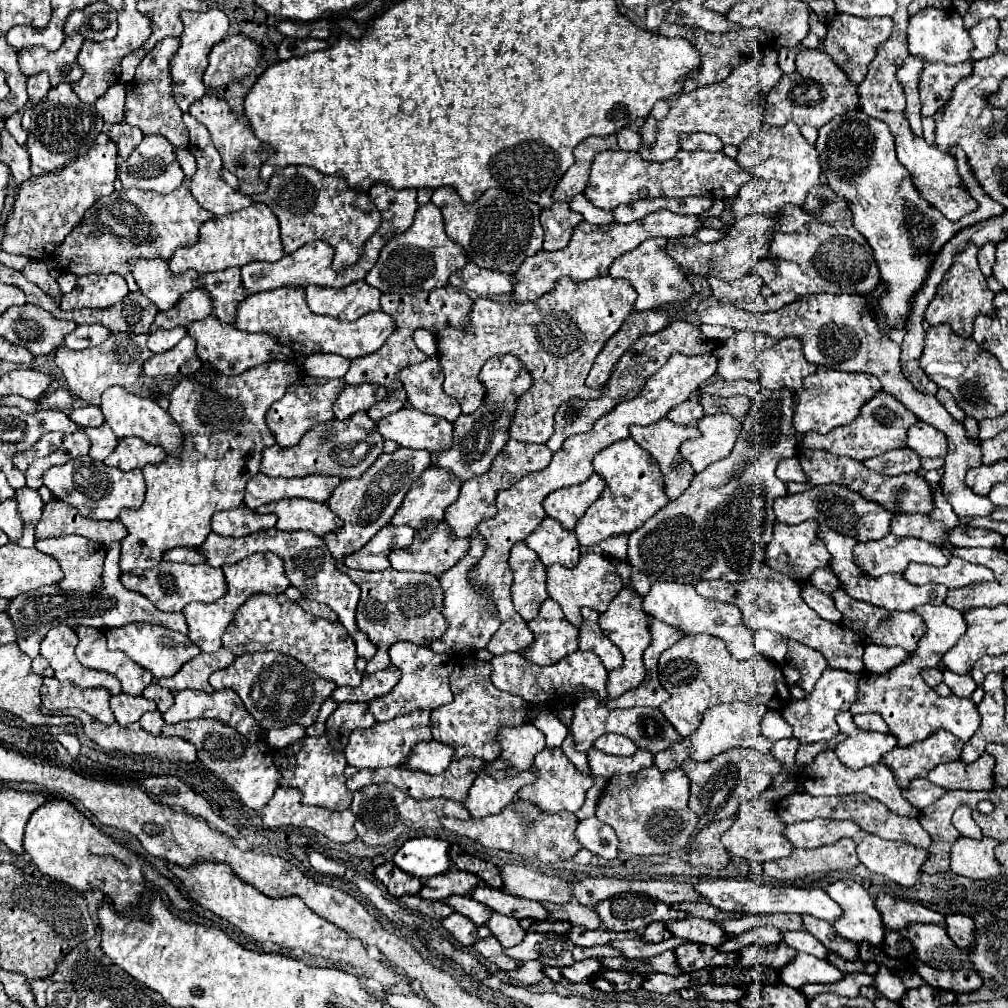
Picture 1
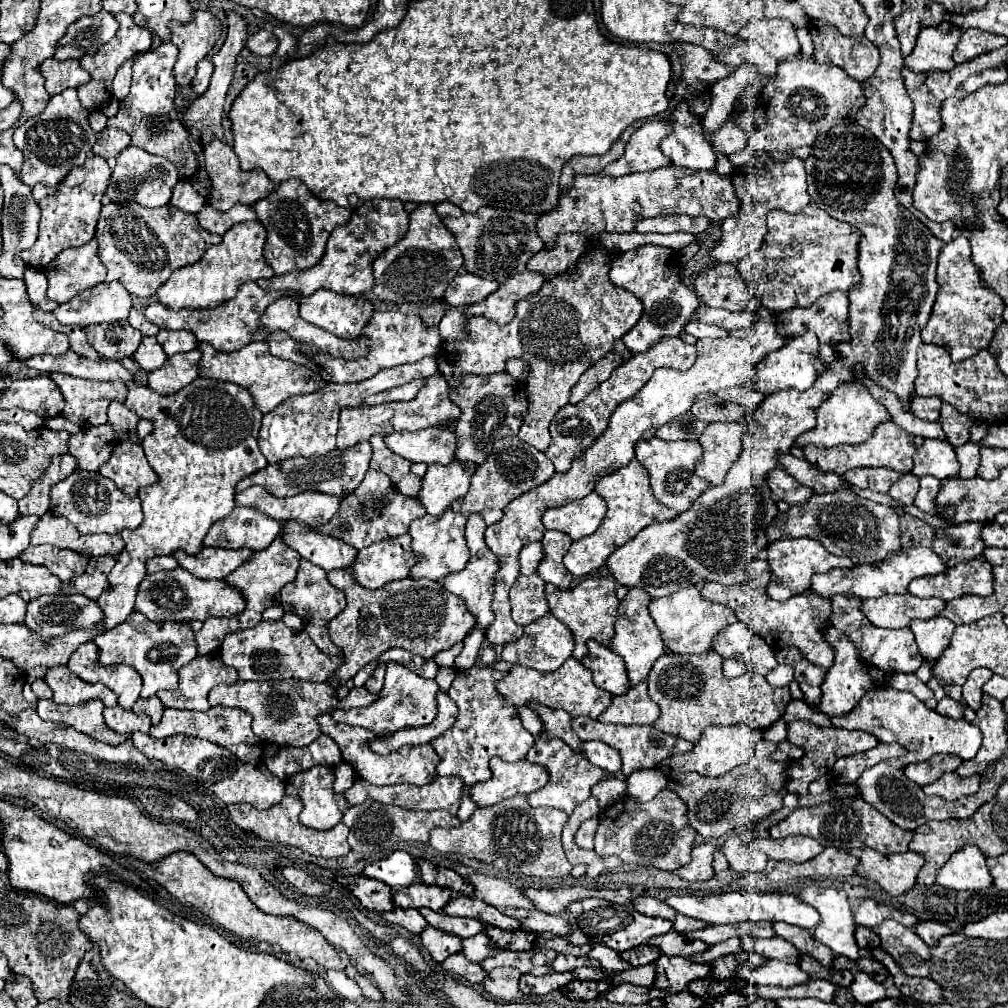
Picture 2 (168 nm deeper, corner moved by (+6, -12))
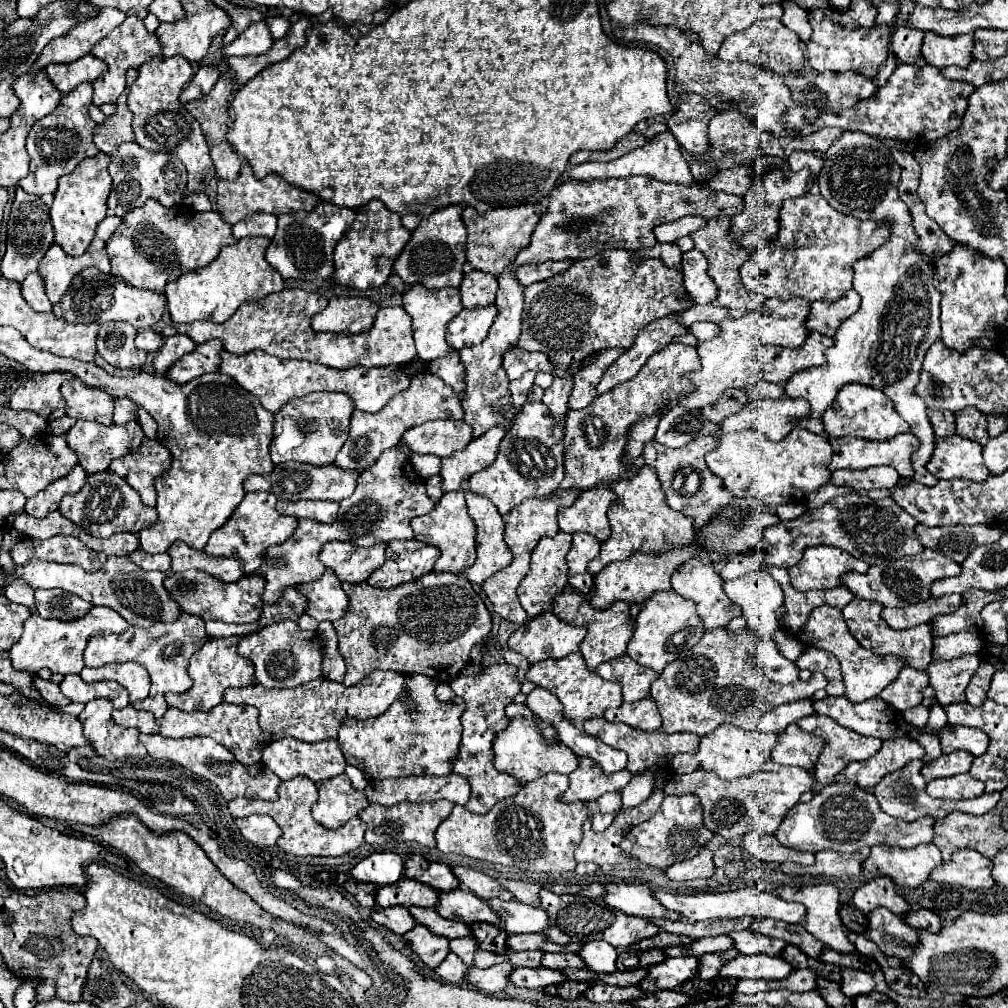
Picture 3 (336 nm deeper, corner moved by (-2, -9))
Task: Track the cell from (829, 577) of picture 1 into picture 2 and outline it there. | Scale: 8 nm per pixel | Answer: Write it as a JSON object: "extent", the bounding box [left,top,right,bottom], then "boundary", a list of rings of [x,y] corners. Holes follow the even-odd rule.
{"extent":[811,546,945,598],"boundary":[[[919,546],[919,548],[905,548],[875,566],[861,564],[861,566],[853,566],[851,570],[835,568],[827,574],[815,574],[811,590],[815,590],[821,596],[843,594],[843,596],[859,596],[859,598],[881,598],[883,594],[907,594],[907,586],[913,578],[933,576],[941,572],[945,572],[945,564],[941,562],[941,558],[931,548]]]}

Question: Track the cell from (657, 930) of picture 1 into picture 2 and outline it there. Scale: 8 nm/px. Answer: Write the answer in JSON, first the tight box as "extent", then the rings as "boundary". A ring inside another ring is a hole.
{"extent":[621,944,661,966],"boundary":[[[645,944],[645,946],[637,946],[637,948],[633,948],[633,950],[621,954],[621,958],[623,958],[625,962],[629,962],[631,966],[653,964],[659,956],[661,956],[661,952],[659,952],[657,948],[653,948],[653,946],[649,946],[649,944]]]}

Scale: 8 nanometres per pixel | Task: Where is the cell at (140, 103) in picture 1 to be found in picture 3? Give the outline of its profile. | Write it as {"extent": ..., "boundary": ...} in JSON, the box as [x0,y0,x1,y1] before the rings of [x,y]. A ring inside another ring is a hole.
{"extent":[127,57,215,191],"boundary":[[[151,57],[139,67],[139,79],[131,85],[127,107],[133,113],[133,131],[135,141],[147,151],[159,151],[175,155],[183,161],[189,175],[189,191],[203,191],[215,179],[215,167],[209,157],[207,141],[201,133],[199,123],[187,113],[183,103],[179,101],[181,91],[193,77],[193,67],[185,57]]]}

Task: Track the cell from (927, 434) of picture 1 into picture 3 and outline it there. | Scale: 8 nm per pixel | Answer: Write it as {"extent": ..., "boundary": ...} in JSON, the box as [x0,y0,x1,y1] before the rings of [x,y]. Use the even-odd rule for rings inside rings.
{"extent":[927,435,989,481],"boundary":[[[951,435],[935,441],[935,451],[927,463],[927,469],[939,479],[969,479],[983,481],[989,471],[981,457],[983,447],[975,441]]]}

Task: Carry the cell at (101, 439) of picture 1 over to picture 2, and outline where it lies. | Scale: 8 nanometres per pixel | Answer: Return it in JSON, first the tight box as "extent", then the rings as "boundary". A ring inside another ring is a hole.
{"extent":[69,424,117,472],"boundary":[[[111,424],[89,426],[69,436],[69,454],[77,458],[77,466],[87,472],[97,472],[117,446],[117,436]]]}

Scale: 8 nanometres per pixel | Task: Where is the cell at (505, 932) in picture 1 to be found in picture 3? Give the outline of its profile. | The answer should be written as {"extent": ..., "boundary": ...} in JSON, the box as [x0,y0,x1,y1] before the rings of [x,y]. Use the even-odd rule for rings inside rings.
{"extent":[449,937,479,967],"boundary":[[[465,937],[465,939],[453,939],[449,941],[449,949],[459,955],[467,967],[473,965],[473,957],[475,957],[475,951],[479,949],[477,941],[473,941],[473,937]]]}

